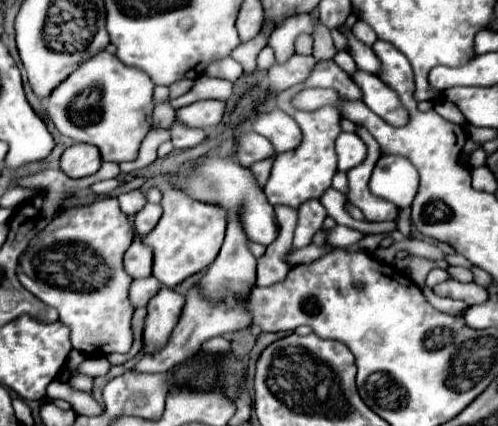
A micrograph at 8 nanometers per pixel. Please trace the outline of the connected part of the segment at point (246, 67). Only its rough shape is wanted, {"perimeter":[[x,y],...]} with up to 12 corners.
{"perimeter":[[263,37],[241,43],[231,57],[243,73],[255,71],[255,59],[265,45]]}

